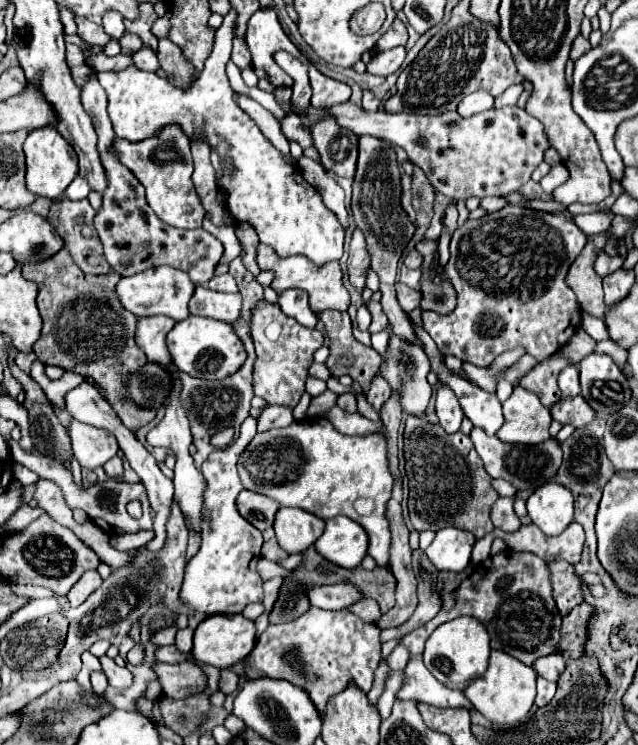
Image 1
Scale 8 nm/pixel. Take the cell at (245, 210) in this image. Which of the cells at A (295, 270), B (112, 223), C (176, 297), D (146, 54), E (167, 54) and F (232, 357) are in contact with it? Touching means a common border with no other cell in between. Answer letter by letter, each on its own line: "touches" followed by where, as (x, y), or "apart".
A: touches (295, 254)
B: touches (106, 103)
C: apart
D: touches (144, 69)
E: touches (179, 86)
F: apart

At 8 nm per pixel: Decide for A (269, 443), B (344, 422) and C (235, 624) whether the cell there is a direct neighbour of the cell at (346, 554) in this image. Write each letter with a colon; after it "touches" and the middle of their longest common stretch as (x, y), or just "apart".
A: touches (358, 524)
B: apart
C: apart

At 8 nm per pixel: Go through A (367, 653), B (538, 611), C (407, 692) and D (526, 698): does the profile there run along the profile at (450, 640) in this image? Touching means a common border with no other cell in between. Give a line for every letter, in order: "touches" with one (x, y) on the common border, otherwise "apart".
A: apart
B: touches (456, 618)
C: touches (436, 678)
D: touches (483, 672)

